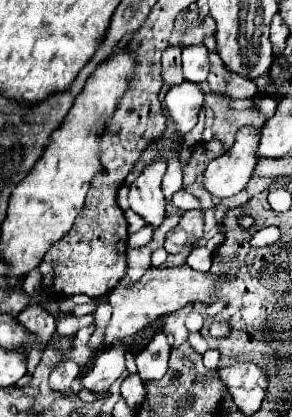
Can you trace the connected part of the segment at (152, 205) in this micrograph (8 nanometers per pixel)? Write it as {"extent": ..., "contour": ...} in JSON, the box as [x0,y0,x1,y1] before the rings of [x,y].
{"extent":[128,153,168,227],"contour":[[[158,153],[156,159],[142,169],[142,173],[130,185],[130,193],[128,193],[130,209],[136,211],[140,217],[144,217],[146,225],[152,227],[158,227],[166,215],[166,203],[160,189],[166,167],[168,167],[168,159],[162,153]]]}

